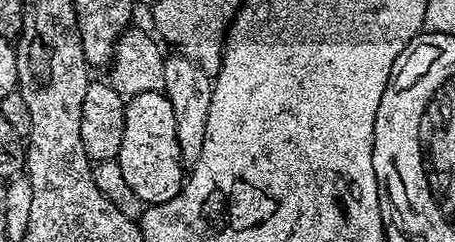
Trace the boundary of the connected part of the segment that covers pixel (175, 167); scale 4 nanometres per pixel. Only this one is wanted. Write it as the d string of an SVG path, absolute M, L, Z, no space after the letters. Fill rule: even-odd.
M165 91L136 94L126 100L124 142L120 142L117 161L128 186L136 193L136 198L142 200L143 205L163 204L180 194L184 183L184 165L180 142L176 142L176 114L172 114L172 102L168 102Z

